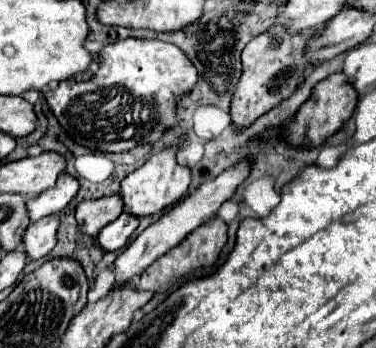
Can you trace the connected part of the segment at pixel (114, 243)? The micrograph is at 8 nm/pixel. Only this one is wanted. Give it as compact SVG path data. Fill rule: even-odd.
M124 211L118 219L114 219L112 223L108 223L100 235L98 235L98 243L102 245L104 251L116 251L120 247L126 245L126 241L130 239L130 235L136 231L140 219L134 219L134 215L130 215L128 211Z

